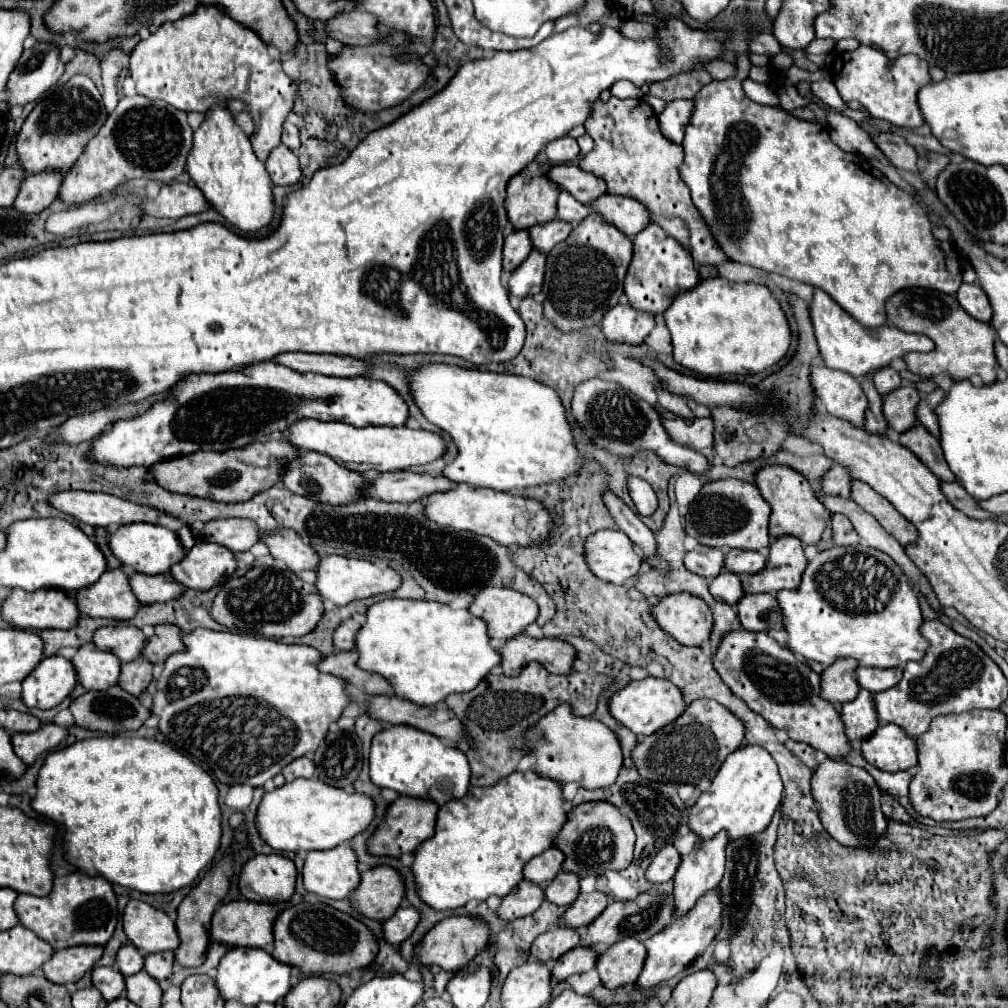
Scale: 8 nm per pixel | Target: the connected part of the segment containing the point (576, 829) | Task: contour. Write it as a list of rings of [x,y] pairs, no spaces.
[[[607,801],[581,803],[569,811],[565,827],[555,839],[555,847],[565,853],[563,869],[581,877],[603,875],[605,871],[621,871],[633,861],[635,833],[629,819]]]

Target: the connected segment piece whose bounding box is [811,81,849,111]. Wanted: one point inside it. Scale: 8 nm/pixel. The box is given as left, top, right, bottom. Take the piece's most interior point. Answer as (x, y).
(825, 90)

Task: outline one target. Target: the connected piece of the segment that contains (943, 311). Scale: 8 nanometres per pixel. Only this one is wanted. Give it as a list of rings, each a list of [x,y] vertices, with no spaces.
[[[921,287],[905,289],[887,301],[887,317],[889,325],[909,333],[923,333],[935,341],[935,351],[931,353],[905,355],[909,371],[927,379],[937,375],[947,375],[955,381],[977,377],[981,383],[993,383],[997,379],[999,363],[993,349],[995,329],[989,323],[981,323],[967,315],[953,295]]]

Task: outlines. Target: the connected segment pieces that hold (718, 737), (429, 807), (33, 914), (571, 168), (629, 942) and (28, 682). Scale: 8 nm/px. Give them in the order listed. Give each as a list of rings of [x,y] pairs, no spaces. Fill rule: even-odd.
[[[697,699],[685,709],[679,719],[669,723],[669,727],[663,727],[661,731],[655,731],[653,735],[641,739],[633,749],[633,761],[641,777],[649,781],[691,783],[697,787],[717,775],[721,763],[729,753],[741,747],[743,739],[745,727],[737,715],[713,699]]]
[[[397,797],[391,807],[387,809],[387,823],[385,827],[379,827],[373,837],[369,839],[367,847],[373,855],[391,855],[401,857],[403,853],[415,851],[425,839],[429,839],[435,833],[435,821],[437,821],[439,805],[431,803],[429,799],[411,799],[411,797]]]
[[[73,871],[65,877],[55,877],[53,889],[47,897],[35,897],[21,893],[15,901],[19,923],[35,931],[41,939],[49,941],[55,949],[73,945],[57,943],[95,943],[105,945],[117,925],[117,895],[109,881],[103,877],[89,877],[87,873]]]
[[[553,165],[547,173],[547,179],[559,189],[569,191],[583,205],[589,205],[593,199],[607,191],[603,179],[581,171],[577,165]]]
[[[623,939],[621,943],[613,943],[597,957],[597,971],[601,975],[601,983],[609,989],[633,985],[641,975],[645,955],[647,949],[637,939]]]
[[[45,657],[29,679],[23,679],[23,701],[29,707],[53,709],[77,685],[77,671],[65,657]]]

